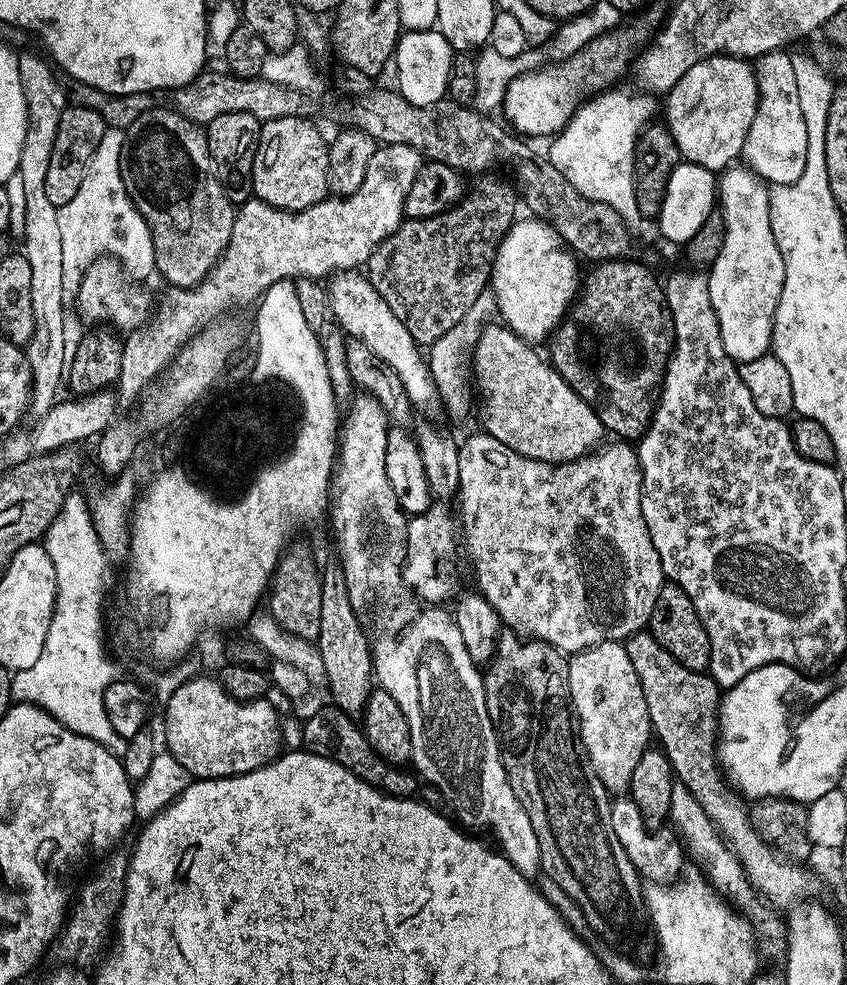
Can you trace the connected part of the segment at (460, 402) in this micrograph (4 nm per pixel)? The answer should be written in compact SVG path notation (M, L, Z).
M487 288L474 300L473 306L470 306L470 309L462 316L461 321L452 326L446 334L442 334L442 337L429 347L429 371L436 384L441 405L444 404L449 420L458 428L467 424L472 410L472 396L468 393L468 380L465 377L466 360L468 364L471 352L475 349L482 330L485 329L486 325L495 323L498 313L496 295Z

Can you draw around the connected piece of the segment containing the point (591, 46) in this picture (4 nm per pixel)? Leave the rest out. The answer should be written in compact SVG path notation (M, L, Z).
M628 28L625 32L611 31L594 38L568 61L543 66L525 74L507 88L502 113L524 136L555 137L564 131L568 121L577 115L580 96L584 88L594 84L606 84L629 71L634 60L632 43L643 45L644 32L640 28Z

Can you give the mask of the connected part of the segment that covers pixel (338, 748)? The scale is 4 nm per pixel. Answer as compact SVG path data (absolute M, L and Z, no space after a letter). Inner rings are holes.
M321 706L309 720L303 721L302 727L304 729L303 747L307 751L317 752L322 758L338 762L338 766L350 770L350 774L374 786L379 792L385 792L387 796L411 800L417 795L417 773L407 767L383 760L374 750L374 746L370 746L370 742L364 736L363 727L340 708Z

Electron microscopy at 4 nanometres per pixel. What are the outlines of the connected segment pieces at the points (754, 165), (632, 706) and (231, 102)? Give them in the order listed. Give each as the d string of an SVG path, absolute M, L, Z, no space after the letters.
M784 50L767 52L755 61L756 81L758 82L758 110L754 122L750 126L750 134L746 134L746 142L742 160L761 180L769 185L793 184L802 178L802 170L806 170L806 150L808 135L806 134L806 118L802 118L802 105L798 102L798 81L794 78L794 62L792 56Z
M607 640L587 648L585 652L575 653L568 661L568 694L579 720L578 740L583 751L588 754L592 769L598 774L598 778L609 793L627 793L630 780L634 778L634 768L638 766L642 754L649 751L648 739L651 741L654 733L650 710L646 706L638 674L634 674L634 662L630 662L630 654L626 654L623 643L618 640Z
M205 70L185 88L175 89L171 96L171 107L201 126L214 122L218 114L234 114L235 112L254 114L262 122L283 116L295 116L299 109L296 107L302 99L299 91L283 88L280 84L272 84L263 78L248 79L234 76L224 70L222 72Z

